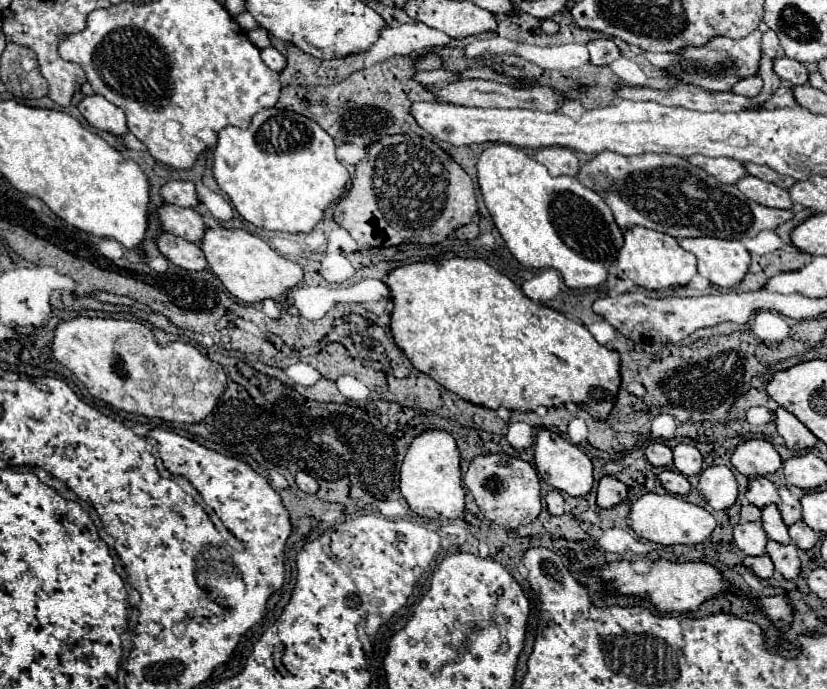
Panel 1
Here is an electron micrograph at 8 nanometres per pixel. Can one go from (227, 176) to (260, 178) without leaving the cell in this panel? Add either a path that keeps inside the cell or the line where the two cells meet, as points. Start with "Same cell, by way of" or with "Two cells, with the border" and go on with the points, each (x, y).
Same cell, by way of (245, 181)

